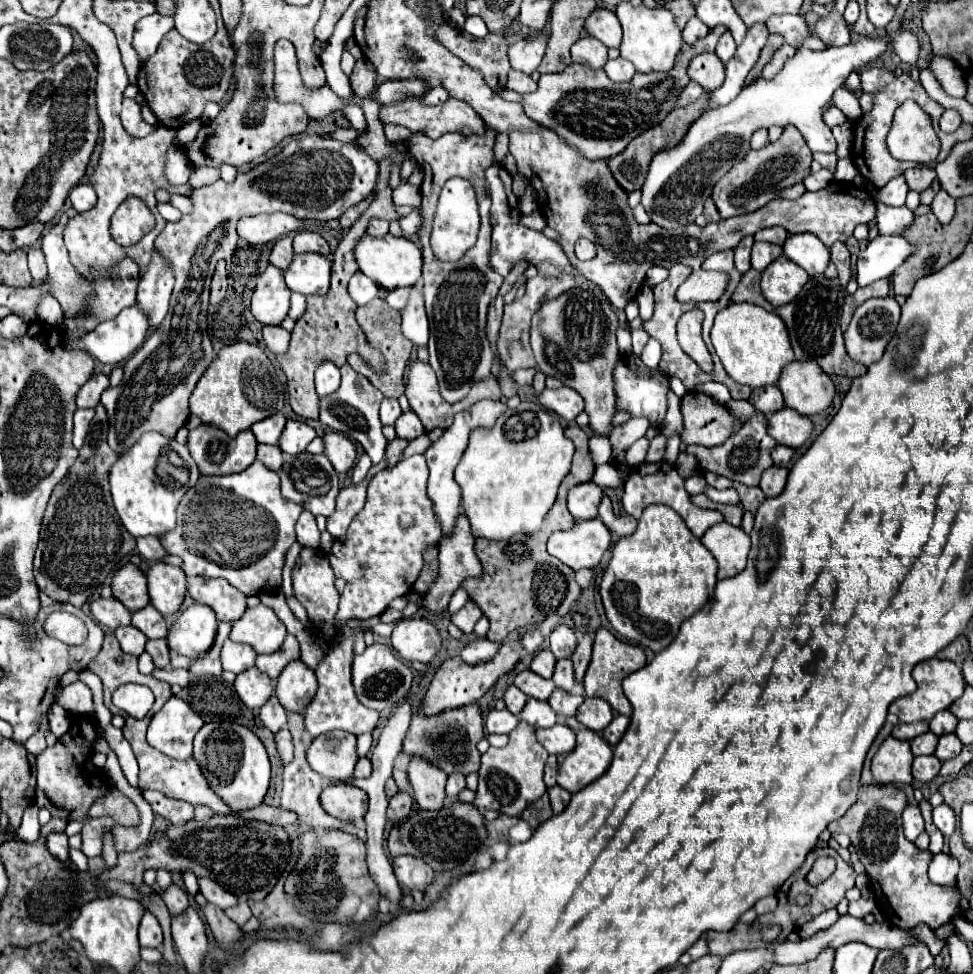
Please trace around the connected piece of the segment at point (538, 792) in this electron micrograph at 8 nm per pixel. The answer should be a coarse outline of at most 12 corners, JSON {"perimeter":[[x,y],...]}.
{"perimeter":[[520,722],[488,748],[474,806],[520,816],[548,790],[548,752]]}

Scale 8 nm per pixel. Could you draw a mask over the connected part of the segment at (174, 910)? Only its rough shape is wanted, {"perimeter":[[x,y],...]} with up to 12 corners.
{"perimeter":[[176,884],[162,892],[172,916],[188,908],[188,894]]}

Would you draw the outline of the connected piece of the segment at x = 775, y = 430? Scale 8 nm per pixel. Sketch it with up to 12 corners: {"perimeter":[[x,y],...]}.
{"perimeter":[[784,406],[768,416],[768,434],[800,448],[812,434],[808,416]]}

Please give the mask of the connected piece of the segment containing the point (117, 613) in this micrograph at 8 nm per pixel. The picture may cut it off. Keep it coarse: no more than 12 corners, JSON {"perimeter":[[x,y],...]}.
{"perimeter":[[114,596],[90,602],[92,616],[108,628],[128,626],[130,612]]}

